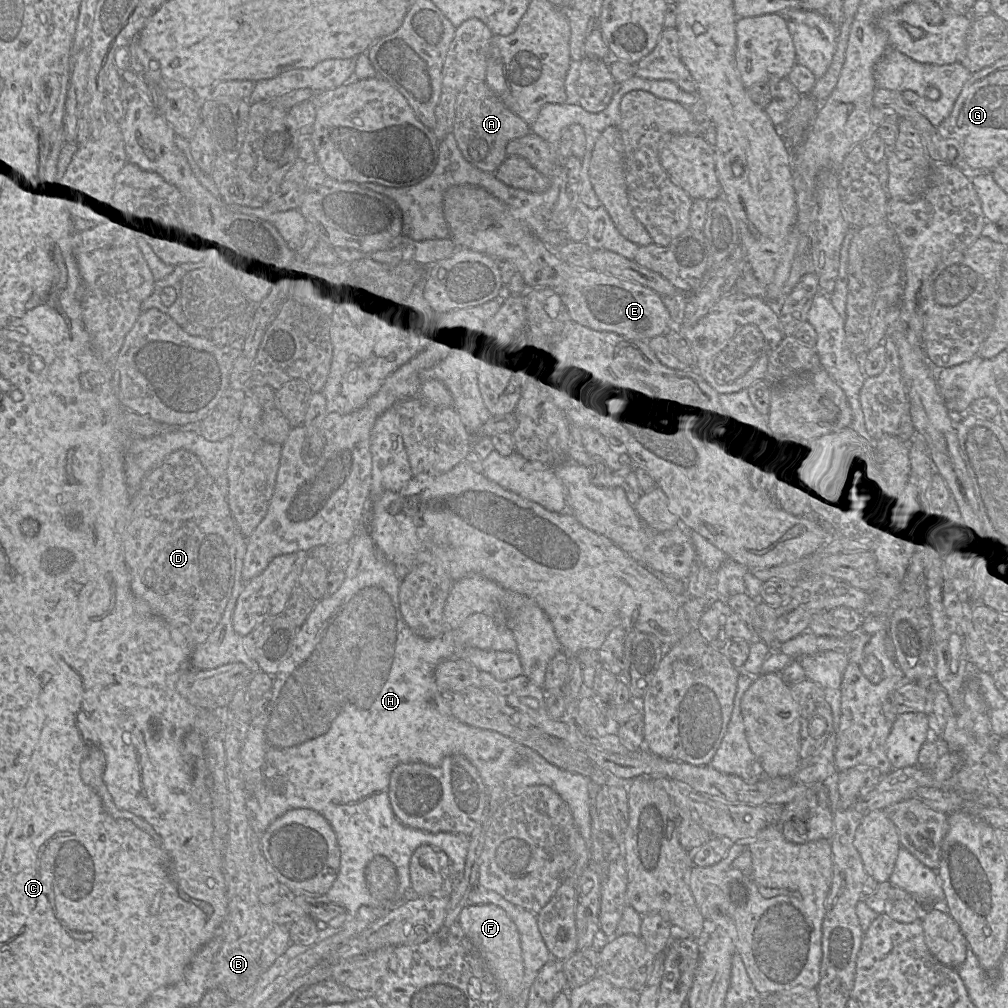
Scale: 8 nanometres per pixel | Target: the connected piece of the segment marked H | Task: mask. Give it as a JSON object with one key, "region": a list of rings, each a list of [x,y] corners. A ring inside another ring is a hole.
{"region":[[[365,524],[349,542],[351,542],[351,556],[344,570],[345,577],[342,585],[333,594],[327,594],[324,598],[317,600],[316,605],[307,617],[306,621],[300,628],[298,628],[287,658],[280,665],[275,676],[272,676],[274,677],[274,684],[270,699],[261,714],[250,719],[247,733],[240,747],[241,773],[246,787],[247,808],[251,814],[251,826],[254,833],[257,836],[262,835],[275,819],[279,818],[289,810],[306,808],[318,812],[332,826],[340,849],[340,868],[338,876],[332,887],[327,892],[327,897],[333,903],[345,908],[349,914],[355,914],[363,906],[375,911],[388,913],[408,901],[410,898],[417,896],[412,891],[409,866],[411,857],[419,846],[429,845],[436,850],[444,852],[448,856],[452,864],[453,884],[456,884],[459,881],[458,876],[462,876],[463,874],[470,843],[470,836],[462,833],[429,833],[403,825],[395,817],[390,805],[388,796],[390,774],[392,770],[400,764],[419,762],[430,766],[438,766],[447,756],[460,754],[465,756],[476,767],[482,783],[485,785],[488,795],[490,796],[491,814],[501,802],[513,796],[518,791],[535,785],[546,785],[558,793],[569,805],[576,827],[590,851],[592,842],[591,799],[590,782],[586,777],[574,772],[563,770],[549,763],[532,748],[516,742],[498,732],[462,723],[452,716],[442,712],[438,706],[440,690],[435,681],[435,669],[442,661],[458,655],[458,646],[455,641],[454,630],[457,629],[457,627],[459,627],[466,618],[474,613],[485,613],[497,623],[505,624],[506,628],[511,632],[516,640],[517,646],[515,653],[520,659],[523,668],[523,675],[529,677],[537,685],[542,687],[545,682],[545,675],[549,663],[561,649],[552,624],[546,614],[535,603],[527,603],[524,606],[518,606],[518,608],[500,606],[500,597],[513,596],[513,594],[506,595],[497,583],[485,578],[484,576],[471,575],[455,581],[450,590],[443,610],[443,619],[445,622],[443,633],[433,639],[420,638],[410,630],[401,614],[399,589],[402,579],[396,572],[396,565],[379,550],[374,543],[371,534],[366,529]]]}

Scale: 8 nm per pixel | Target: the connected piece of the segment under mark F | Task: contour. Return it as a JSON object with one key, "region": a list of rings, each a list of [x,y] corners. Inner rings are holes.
{"region":[[[493,904],[466,905],[457,924],[473,942],[497,987],[512,1001],[521,994],[524,981],[524,962],[517,926],[501,907]]]}

